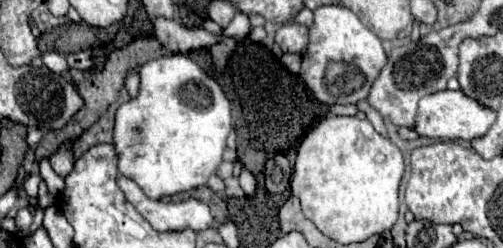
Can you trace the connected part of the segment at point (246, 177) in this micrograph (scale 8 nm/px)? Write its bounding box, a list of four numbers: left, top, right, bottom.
[240,169,258,195]

